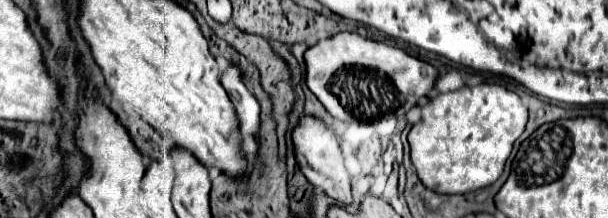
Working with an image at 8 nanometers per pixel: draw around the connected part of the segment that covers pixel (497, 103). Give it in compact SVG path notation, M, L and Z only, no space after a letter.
M481 83L474 86L463 86L450 93L440 93L428 97L428 103L422 105L420 121L412 125L408 133L410 143L410 161L418 173L418 179L424 187L436 193L466 193L492 185L512 151L514 141L522 135L524 125L528 121L528 109L522 105L520 97L502 85L496 83Z

